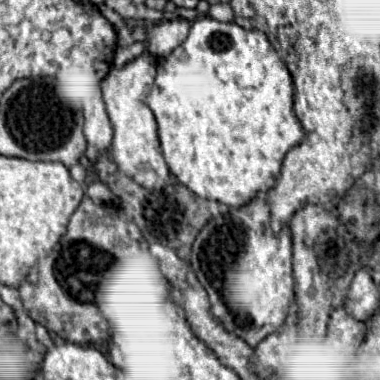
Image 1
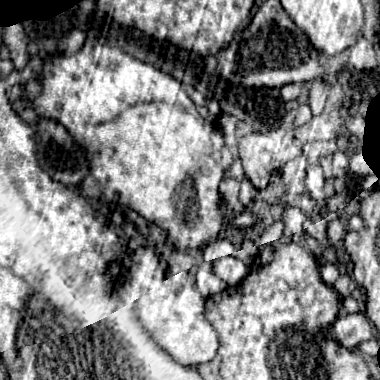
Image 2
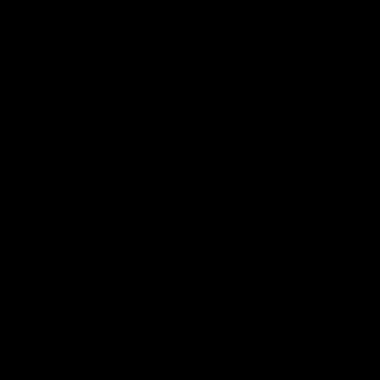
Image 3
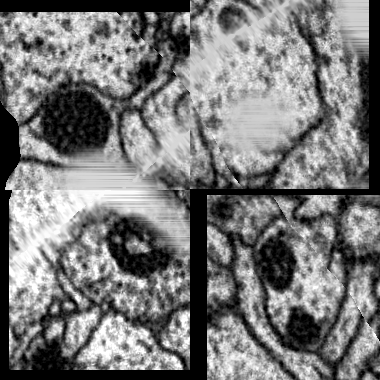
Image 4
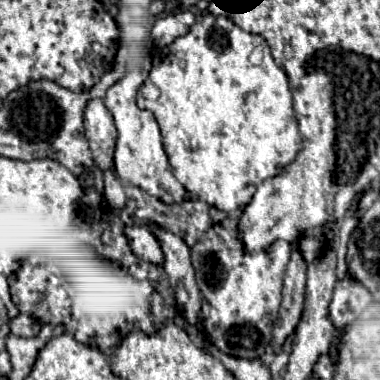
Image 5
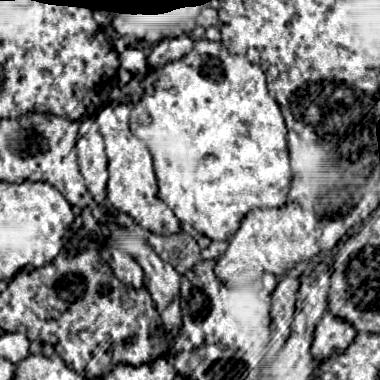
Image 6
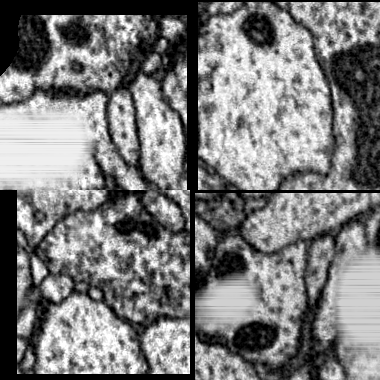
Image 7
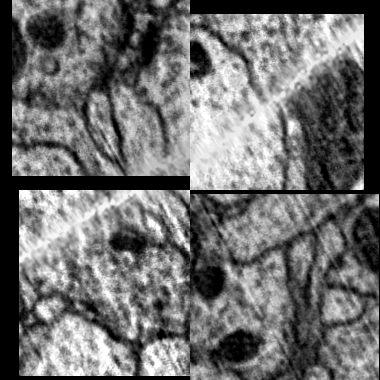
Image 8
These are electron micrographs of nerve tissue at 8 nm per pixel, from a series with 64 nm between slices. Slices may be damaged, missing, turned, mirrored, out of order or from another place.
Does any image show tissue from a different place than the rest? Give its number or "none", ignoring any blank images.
2

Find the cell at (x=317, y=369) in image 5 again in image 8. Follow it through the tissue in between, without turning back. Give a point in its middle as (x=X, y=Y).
(x=316, y=379)

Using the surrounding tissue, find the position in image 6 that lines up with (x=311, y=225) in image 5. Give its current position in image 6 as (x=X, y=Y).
(x=301, y=257)

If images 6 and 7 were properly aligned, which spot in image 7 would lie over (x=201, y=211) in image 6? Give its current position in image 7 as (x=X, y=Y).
(x=243, y=170)

